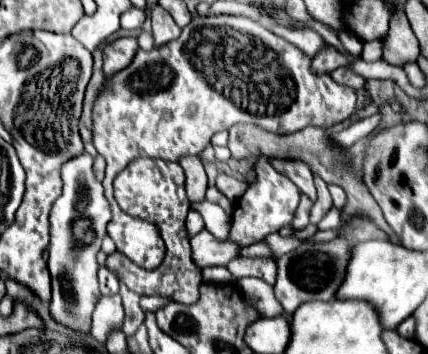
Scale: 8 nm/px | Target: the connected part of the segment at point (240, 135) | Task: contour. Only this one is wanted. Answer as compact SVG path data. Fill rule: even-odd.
M236 124L232 126L230 130L230 140L228 140L228 148L232 152L232 158L236 160L242 160L242 158L256 158L260 154L268 156L268 158L282 158L282 160L300 160L304 164L308 164L308 168L312 170L312 174L320 176L324 182L328 184L338 184L340 188L344 188L346 196L348 196L348 204L346 208L342 210L342 218L350 218L352 214L366 214L370 216L388 236L392 242L398 242L394 238L394 232L390 232L390 226L386 224L384 216L382 216L382 210L378 208L376 200L370 196L370 192L366 192L368 188L364 186L364 182L360 178L354 178L348 170L346 170L346 158L344 158L344 152L338 150L338 148L330 148L330 144L326 142L326 132L322 132L320 128L302 128L298 132L292 132L292 134L272 134L272 132L266 132L262 128L258 128L256 124Z

